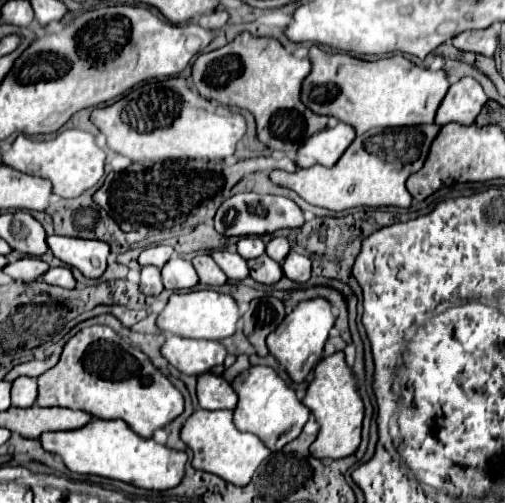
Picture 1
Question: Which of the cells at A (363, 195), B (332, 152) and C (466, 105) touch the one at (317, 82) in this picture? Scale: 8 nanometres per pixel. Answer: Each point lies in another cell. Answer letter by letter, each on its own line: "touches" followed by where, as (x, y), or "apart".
A: touches (394, 127)
B: touches (348, 124)
C: touches (440, 102)

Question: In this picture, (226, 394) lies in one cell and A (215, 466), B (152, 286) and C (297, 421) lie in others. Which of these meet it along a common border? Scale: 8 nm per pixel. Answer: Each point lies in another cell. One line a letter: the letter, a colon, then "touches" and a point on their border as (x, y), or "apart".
A: touches (215, 409)
B: apart
C: touches (236, 396)

